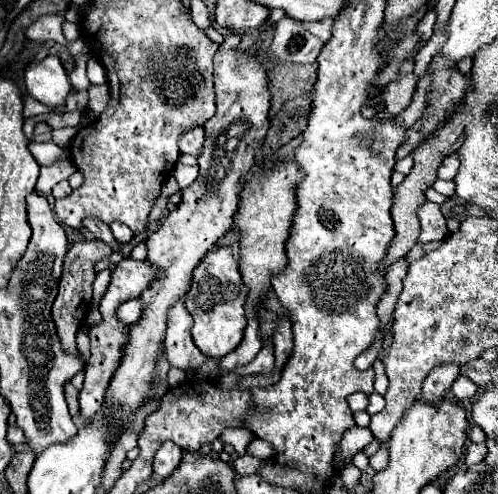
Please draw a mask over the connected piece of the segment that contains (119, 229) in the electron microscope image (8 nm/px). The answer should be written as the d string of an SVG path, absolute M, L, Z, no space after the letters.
M111 223L109 227L111 227L113 237L115 237L119 243L127 243L127 241L131 241L133 233L131 233L131 229L129 229L127 225L123 225L123 223Z

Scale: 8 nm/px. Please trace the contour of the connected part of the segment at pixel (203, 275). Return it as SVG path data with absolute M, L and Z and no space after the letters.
M225 245L213 247L193 271L191 289L185 299L185 307L195 321L191 329L193 343L203 355L207 355L209 359L221 359L241 343L243 329L247 325L245 299L247 299L247 285L241 279L233 249Z

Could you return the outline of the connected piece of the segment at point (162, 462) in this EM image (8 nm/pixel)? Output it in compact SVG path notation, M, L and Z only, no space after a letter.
M165 441L157 453L155 453L155 459L153 459L153 471L159 475L159 477L169 477L177 465L181 463L181 447L175 445L173 441Z

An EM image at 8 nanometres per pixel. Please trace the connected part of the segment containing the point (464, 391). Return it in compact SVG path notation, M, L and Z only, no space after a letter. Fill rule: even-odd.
M459 377L453 385L451 385L451 399L455 401L463 401L463 399L471 399L477 393L477 385L473 385L467 377Z

